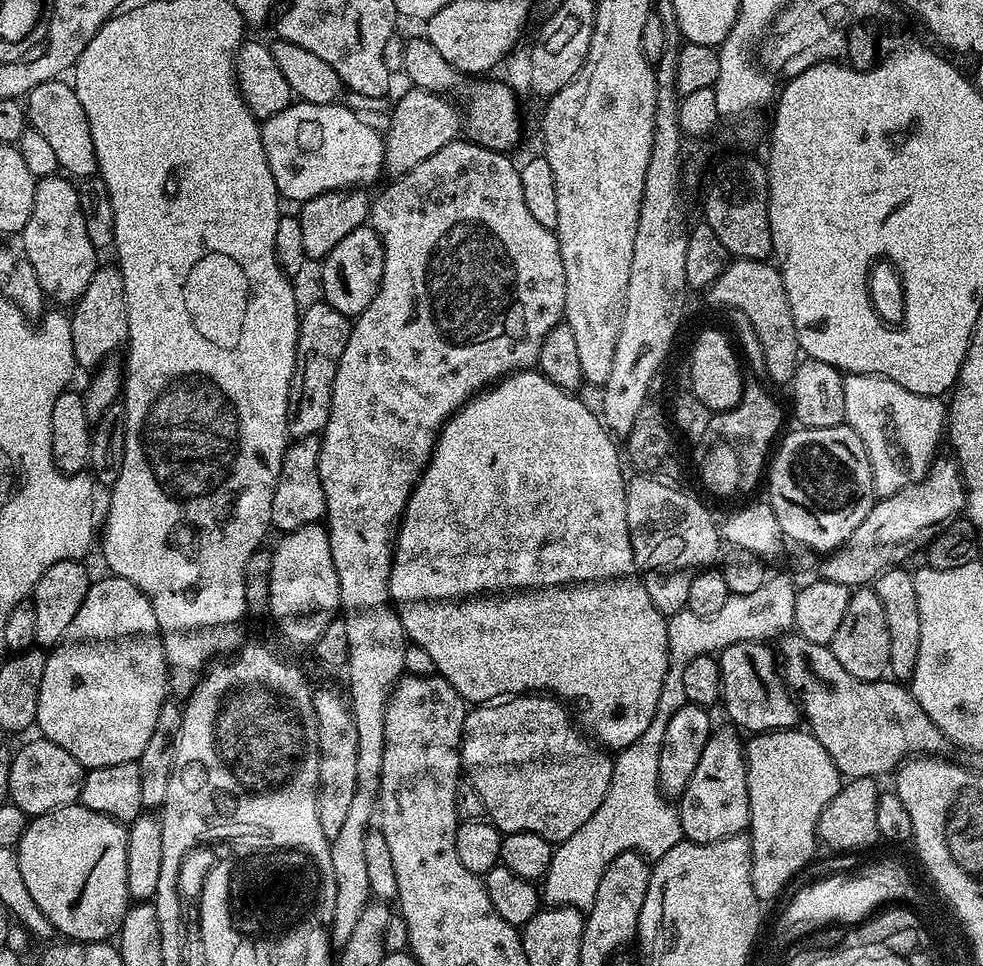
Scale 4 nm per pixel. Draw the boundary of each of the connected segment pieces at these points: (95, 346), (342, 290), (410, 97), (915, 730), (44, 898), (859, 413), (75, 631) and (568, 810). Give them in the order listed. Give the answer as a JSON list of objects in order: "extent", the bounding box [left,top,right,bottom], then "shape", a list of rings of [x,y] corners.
[{"extent":[70,267,128,370],"shape":[[[97,267],[90,286],[76,301],[70,312],[70,338],[74,338],[72,357],[81,369],[95,370],[109,359],[111,352],[125,347],[128,339],[128,315],[126,314],[126,290],[122,286],[119,267]]]},{"extent":[319,226,384,318],"shape":[[[370,226],[350,230],[350,234],[346,234],[346,238],[324,257],[319,268],[323,303],[334,306],[334,310],[349,318],[361,316],[366,306],[370,306],[374,294],[378,294],[382,282],[384,247],[380,235]]]},{"extent":[383,86,462,178],"shape":[[[415,86],[409,87],[409,92],[404,92],[391,105],[390,113],[392,117],[388,120],[388,132],[383,133],[384,138],[384,172],[389,177],[395,178],[405,176],[410,170],[414,170],[414,166],[418,166],[418,162],[426,162],[426,158],[430,158],[430,154],[436,154],[438,150],[442,150],[442,146],[446,146],[451,140],[457,139],[462,132],[462,112],[459,107],[455,108],[447,99],[447,95],[438,92],[428,92],[425,88]]]},{"extent":[778,634,950,780],"shape":[[[788,634],[779,641],[778,656],[782,661],[782,675],[789,688],[792,689],[803,719],[808,719],[807,727],[814,738],[822,742],[826,754],[834,762],[841,777],[857,780],[863,776],[880,778],[883,772],[895,773],[906,758],[919,756],[940,756],[950,748],[949,740],[934,722],[930,722],[926,710],[918,706],[911,691],[903,683],[892,678],[879,680],[863,680],[854,678],[842,667],[842,662],[834,658],[831,647],[827,644],[810,642],[798,634]]]},{"extent":[14,802,130,942],"shape":[[[79,802],[31,817],[14,851],[18,858],[18,870],[22,870],[22,882],[34,898],[34,906],[46,914],[53,929],[61,937],[72,942],[104,942],[115,937],[120,923],[130,907],[126,886],[126,838],[127,827],[117,820],[106,818],[106,814],[94,814]]]},{"extent":[844,372,946,497],"shape":[[[857,372],[844,376],[844,393],[846,394],[844,419],[866,446],[877,497],[892,496],[906,486],[917,484],[932,467],[932,461],[937,459],[936,447],[940,444],[940,436],[942,440],[946,432],[945,401],[939,396],[914,394],[906,390],[906,386],[898,386],[898,382],[885,376],[871,376]]]},{"extent":[35,574,169,770],"shape":[[[104,574],[101,580],[93,579],[88,585],[86,598],[82,598],[82,607],[78,609],[78,614],[74,614],[74,619],[70,621],[70,627],[66,629],[66,634],[56,643],[56,647],[48,652],[46,671],[42,674],[42,686],[38,690],[38,714],[35,727],[40,728],[39,735],[43,739],[62,746],[62,750],[66,750],[66,754],[74,757],[86,770],[98,766],[118,766],[118,762],[139,761],[142,750],[146,750],[146,746],[150,742],[150,734],[154,734],[154,722],[158,722],[158,710],[162,710],[162,706],[169,696],[168,663],[162,646],[158,618],[154,618],[154,606],[150,606],[146,594],[142,594],[142,590],[138,590],[138,586],[126,582],[126,578]]]},{"extent":[460,694,613,842],"shape":[[[521,694],[501,699],[499,702],[485,702],[473,707],[464,717],[464,729],[460,739],[462,772],[467,783],[472,784],[474,790],[478,790],[478,798],[482,798],[487,819],[501,834],[529,832],[530,834],[538,834],[542,838],[553,842],[570,838],[570,834],[574,834],[574,830],[578,830],[582,826],[582,822],[586,822],[590,818],[590,814],[594,814],[594,810],[598,810],[598,806],[602,806],[602,798],[606,798],[606,794],[610,790],[612,762],[613,757],[577,727],[574,723],[573,713],[551,694]]]}]

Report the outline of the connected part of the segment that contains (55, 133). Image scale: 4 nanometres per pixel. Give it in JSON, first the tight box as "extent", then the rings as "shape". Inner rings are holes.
{"extent":[26,78,98,178],"shape":[[[61,78],[34,86],[34,90],[30,90],[26,97],[26,120],[31,128],[42,134],[42,138],[46,138],[46,143],[58,157],[61,170],[72,178],[87,178],[98,172],[94,138],[90,138],[90,122],[86,118],[86,110],[82,110],[82,102],[78,102],[76,89],[66,81]]]}

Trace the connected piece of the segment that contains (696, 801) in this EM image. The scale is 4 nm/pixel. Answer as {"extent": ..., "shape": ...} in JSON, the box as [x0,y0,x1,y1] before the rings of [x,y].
{"extent":[678,728,750,844],"shape":[[[728,728],[721,732],[720,729],[713,731],[706,746],[702,746],[698,766],[694,766],[694,774],[690,774],[690,782],[678,798],[684,839],[696,844],[709,844],[722,838],[739,836],[748,828],[750,798],[746,786],[746,744],[743,739],[740,741],[739,731]]]}

